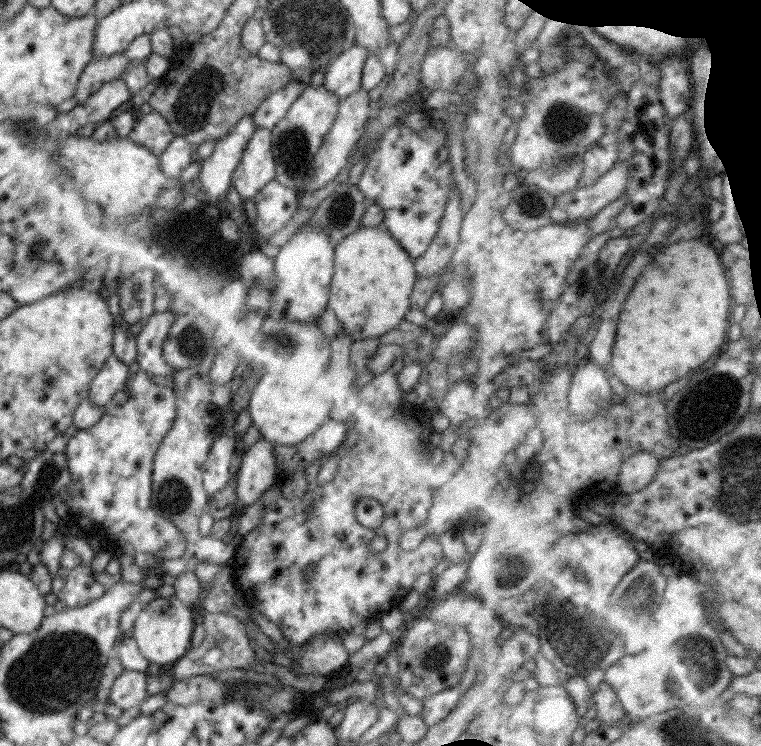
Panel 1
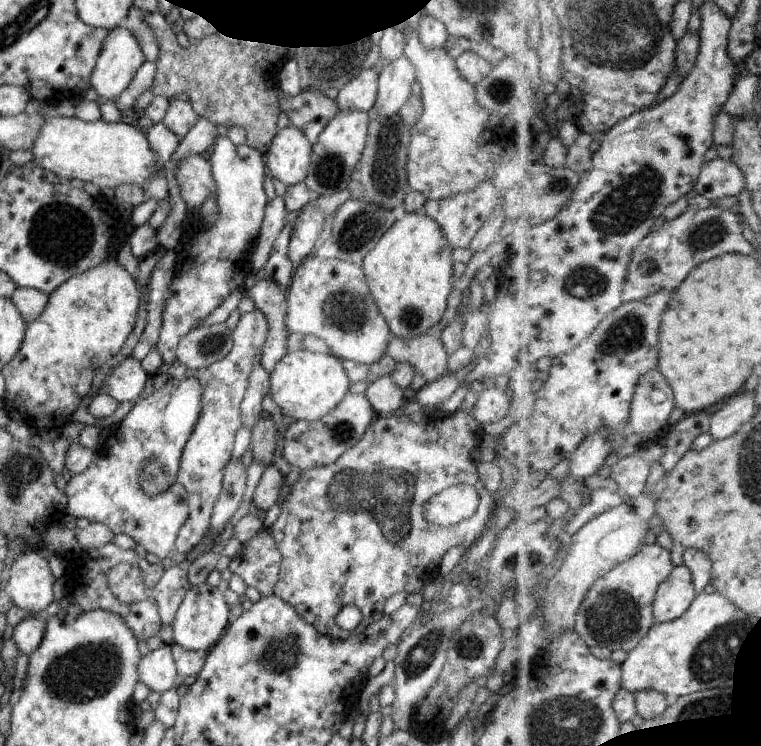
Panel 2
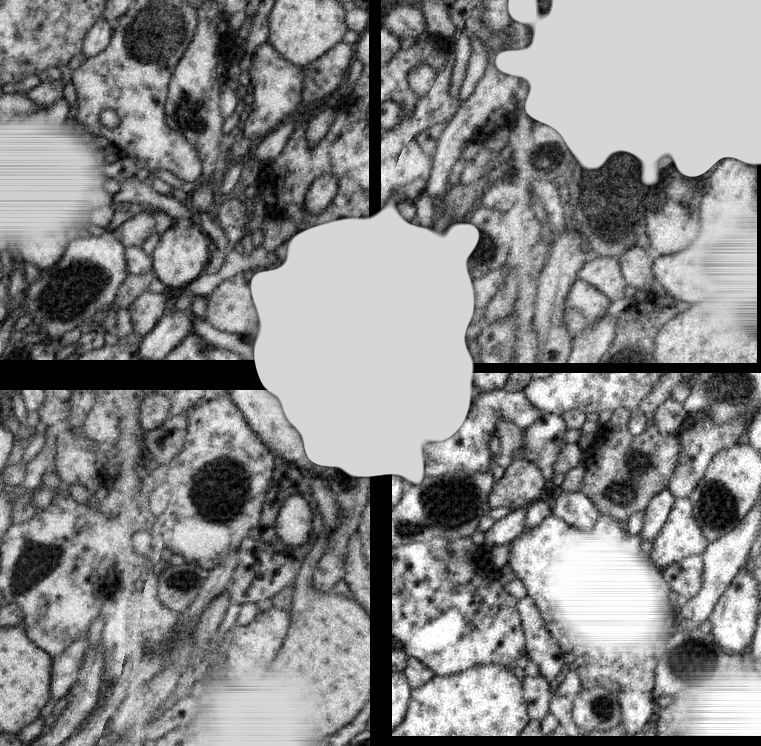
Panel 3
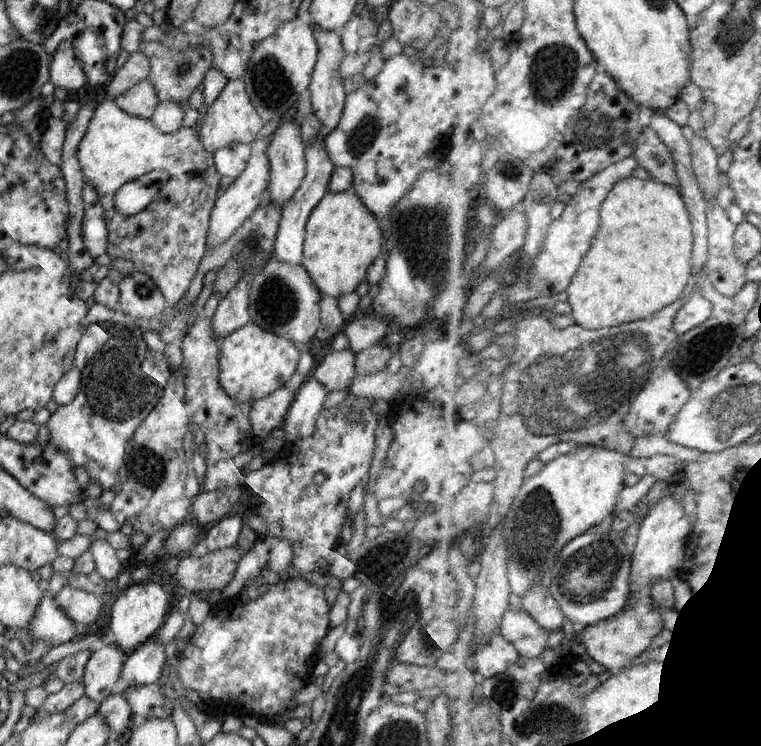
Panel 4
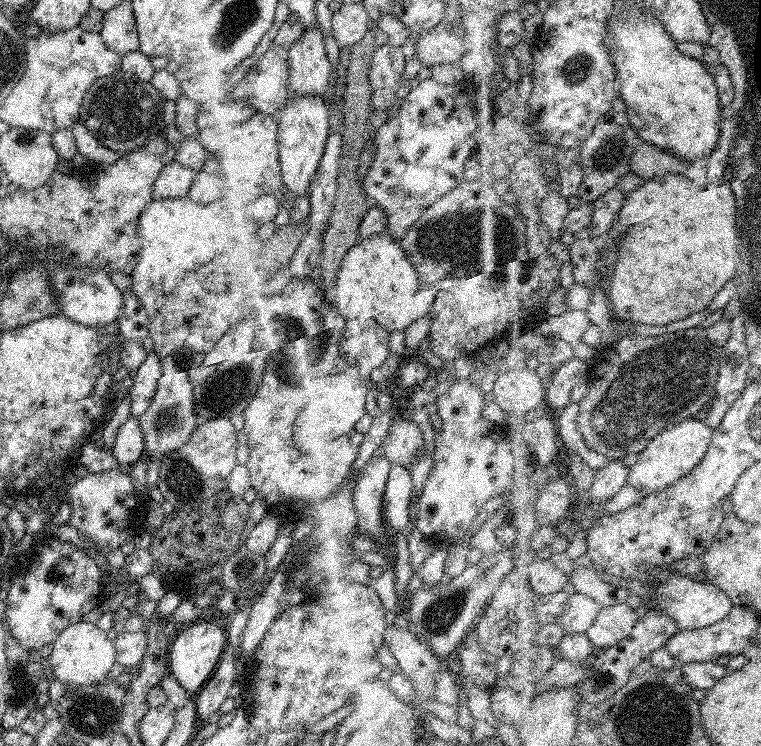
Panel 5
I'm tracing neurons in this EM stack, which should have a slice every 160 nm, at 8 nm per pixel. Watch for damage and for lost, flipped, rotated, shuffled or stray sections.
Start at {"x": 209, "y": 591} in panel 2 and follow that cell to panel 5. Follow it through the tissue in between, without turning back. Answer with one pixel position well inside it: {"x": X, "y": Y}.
{"x": 196, "y": 651}

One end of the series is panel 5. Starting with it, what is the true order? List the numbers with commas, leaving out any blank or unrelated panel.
5, 4, 3, 1, 2

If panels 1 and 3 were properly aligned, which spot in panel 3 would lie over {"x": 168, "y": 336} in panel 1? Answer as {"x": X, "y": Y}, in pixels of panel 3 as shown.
{"x": 582, "y": 701}

